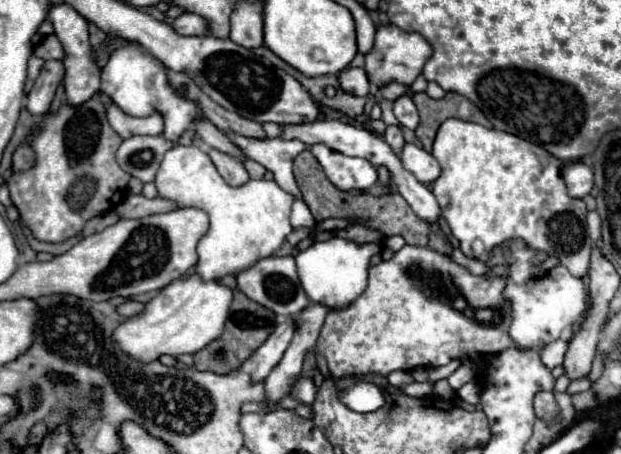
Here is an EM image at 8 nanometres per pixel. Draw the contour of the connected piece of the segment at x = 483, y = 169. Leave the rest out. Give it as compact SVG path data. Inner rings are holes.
M448 118L436 134L432 156L438 160L442 174L434 182L434 196L442 208L442 216L450 226L452 236L460 242L460 250L468 258L476 258L472 244L476 240L482 242L484 250L508 242L508 240L524 240L528 248L544 250L548 256L556 256L562 266L566 266L572 276L584 278L588 274L590 264L590 248L594 246L586 234L586 204L578 198L570 198L562 180L562 162L548 154L544 148L522 140L514 134L488 130L474 122L464 122L458 118Z

